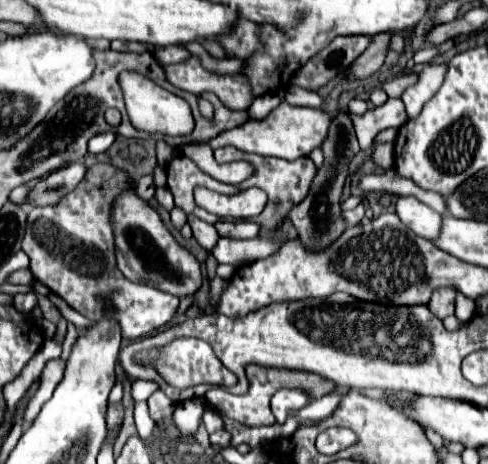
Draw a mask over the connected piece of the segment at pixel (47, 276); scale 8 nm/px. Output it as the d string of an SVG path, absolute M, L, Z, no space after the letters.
M95 164L87 170L85 180L61 200L61 204L33 208L27 218L27 232L23 252L31 258L33 276L49 286L55 294L67 300L79 314L89 320L99 320L103 306L95 300L97 294L111 296L117 308L115 318L121 324L123 338L135 340L151 334L155 328L165 326L179 308L179 298L161 292L147 284L129 282L115 266L113 254L113 228L109 208L113 198L129 188L131 178L125 170L111 164Z

